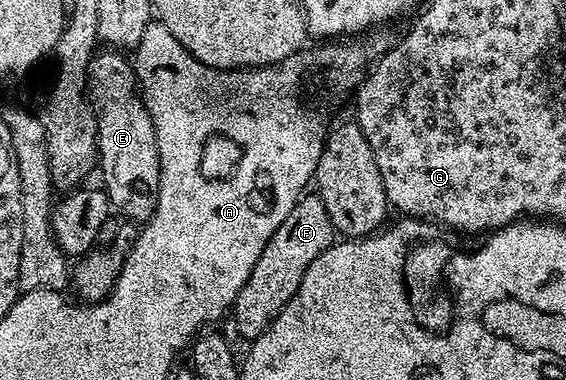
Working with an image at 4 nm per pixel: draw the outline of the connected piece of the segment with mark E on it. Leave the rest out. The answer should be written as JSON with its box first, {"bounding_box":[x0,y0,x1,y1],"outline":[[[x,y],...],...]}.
{"bounding_box":[86,50,160,222],"outline":[[[102,50],[90,61],[86,72],[86,86],[92,97],[92,107],[98,117],[98,160],[106,197],[115,209],[123,212],[125,219],[131,222],[145,222],[152,218],[158,201],[160,186],[160,154],[156,146],[156,130],[152,126],[152,118],[148,114],[148,106],[142,101],[138,86],[138,76],[134,73],[133,63],[126,60],[121,51]]]}

